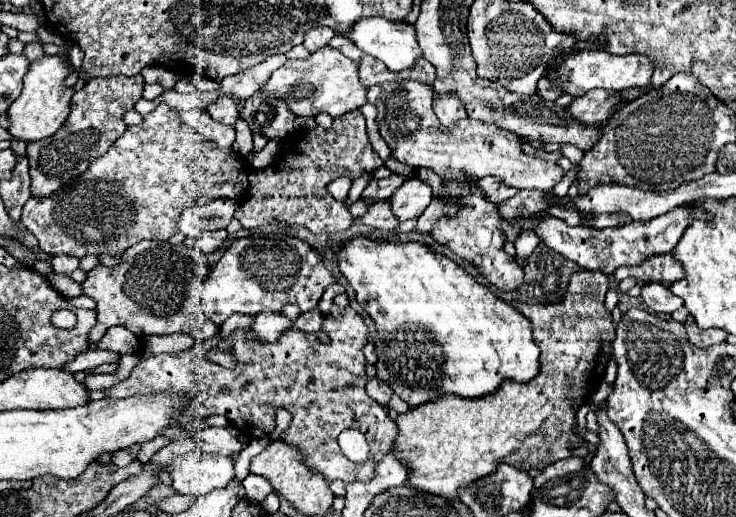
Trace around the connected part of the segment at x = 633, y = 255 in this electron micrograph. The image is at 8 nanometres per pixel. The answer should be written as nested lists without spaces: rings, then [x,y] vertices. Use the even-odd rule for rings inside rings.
[[[696,205],[678,207],[674,211],[660,215],[660,217],[654,217],[646,223],[632,221],[632,223],[612,227],[612,229],[590,229],[590,227],[580,227],[580,225],[568,227],[564,221],[550,217],[546,213],[538,213],[536,217],[538,217],[538,223],[534,227],[530,227],[530,231],[534,231],[542,243],[546,243],[556,253],[572,259],[582,269],[604,271],[608,277],[612,277],[614,269],[620,265],[636,265],[636,263],[644,261],[644,257],[652,257],[652,253],[672,251],[676,247],[676,243],[680,241],[680,237],[684,235],[684,231],[688,229],[688,225],[692,225],[694,219],[700,219],[700,221],[712,219],[712,215],[708,211],[704,211]]]

